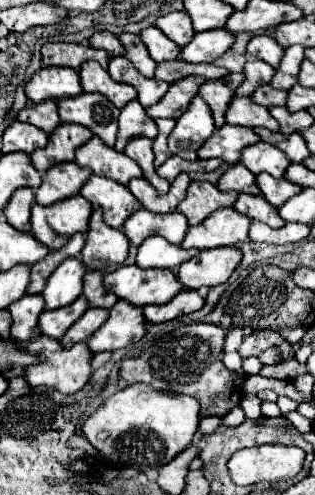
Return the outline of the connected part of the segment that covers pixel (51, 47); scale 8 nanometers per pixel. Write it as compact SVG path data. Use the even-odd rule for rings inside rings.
M46 43L42 45L42 63L46 67L72 67L78 69L84 61L98 61L104 69L108 67L108 53L92 49L80 43Z

